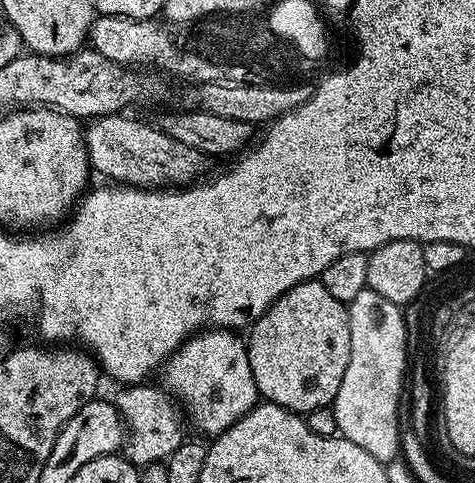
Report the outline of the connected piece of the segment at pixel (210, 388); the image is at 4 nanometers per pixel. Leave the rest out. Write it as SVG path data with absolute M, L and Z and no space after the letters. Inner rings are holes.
M209 328L197 332L163 364L162 376L163 372L163 387L178 401L187 423L191 427L193 424L201 432L201 437L220 436L258 403L248 345L239 331L230 328Z

